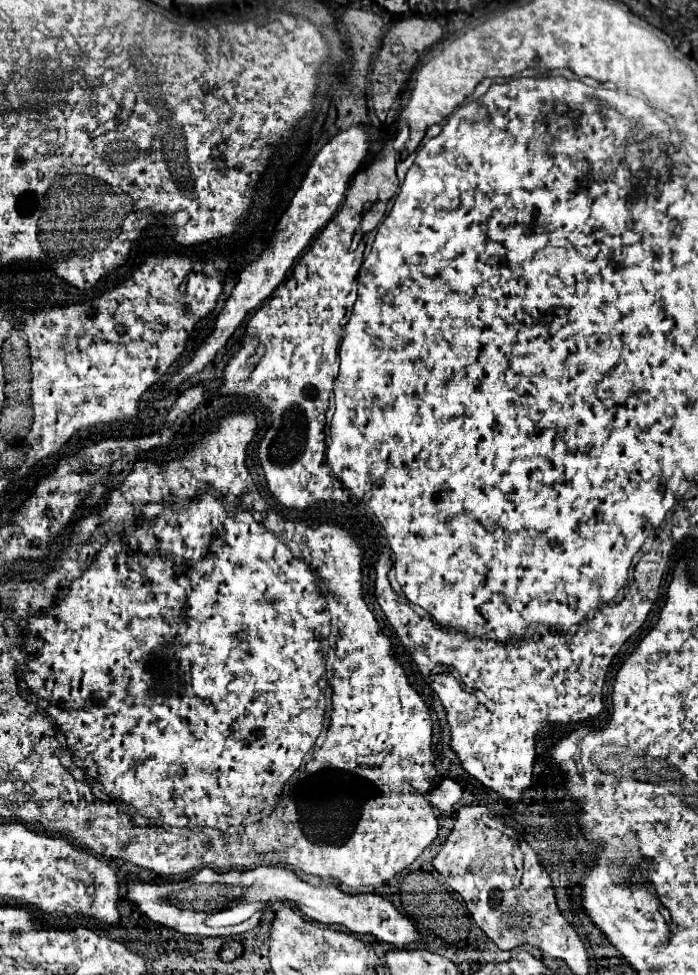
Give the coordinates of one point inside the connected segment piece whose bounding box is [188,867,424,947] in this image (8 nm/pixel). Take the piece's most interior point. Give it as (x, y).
(364, 913)

